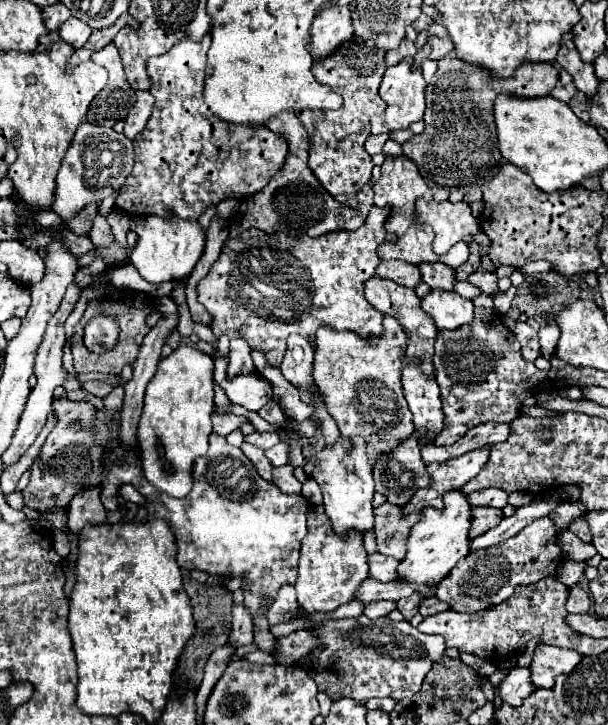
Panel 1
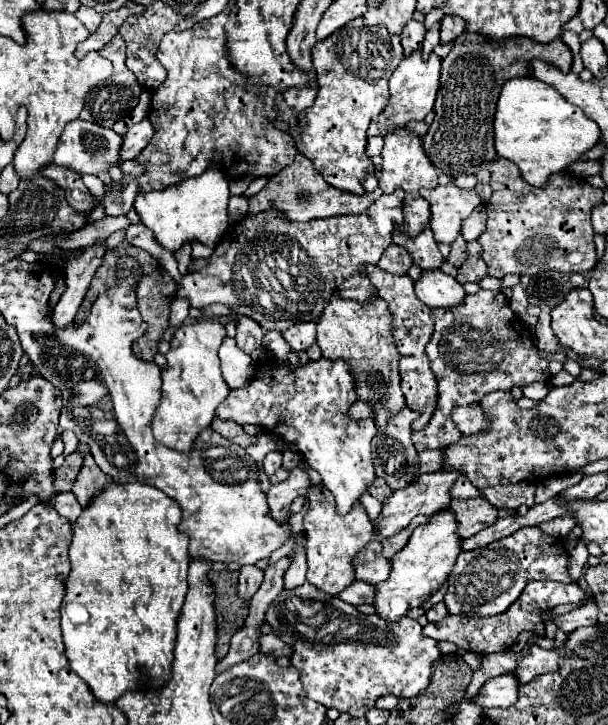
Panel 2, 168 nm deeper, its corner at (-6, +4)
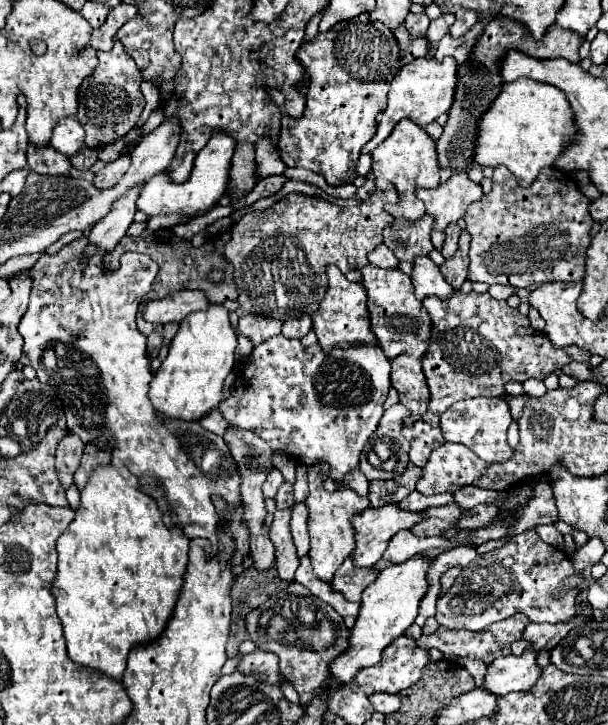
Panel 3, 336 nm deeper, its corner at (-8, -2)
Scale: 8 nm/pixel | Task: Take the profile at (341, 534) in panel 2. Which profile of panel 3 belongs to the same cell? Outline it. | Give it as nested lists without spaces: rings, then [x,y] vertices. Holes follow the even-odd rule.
[[[318,462],[316,466],[308,466],[308,496],[306,506],[310,512],[308,518],[308,532],[310,532],[310,560],[314,574],[322,578],[324,582],[330,582],[330,574],[350,556],[350,550],[354,550],[354,530],[350,526],[350,518],[370,506],[370,500],[364,496],[358,496],[348,486],[338,486],[334,492],[324,490],[324,482],[328,478],[328,464]]]

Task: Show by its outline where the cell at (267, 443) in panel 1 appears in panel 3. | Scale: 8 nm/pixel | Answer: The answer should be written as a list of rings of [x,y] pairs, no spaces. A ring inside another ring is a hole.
[[[210,410],[208,414],[204,414],[204,416],[200,418],[200,424],[202,424],[206,430],[210,430],[210,432],[214,432],[214,434],[218,434],[218,436],[222,436],[222,432],[226,432],[226,426],[228,426],[228,422],[226,422],[224,416],[220,414],[220,410]]]

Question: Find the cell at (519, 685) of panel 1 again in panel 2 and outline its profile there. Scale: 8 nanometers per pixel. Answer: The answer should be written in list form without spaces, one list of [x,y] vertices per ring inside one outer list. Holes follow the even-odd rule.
[[[506,672],[506,674],[502,674],[502,676],[490,678],[490,680],[482,686],[476,702],[478,702],[482,708],[492,708],[492,706],[508,708],[508,706],[516,704],[518,698],[520,698],[520,696],[518,696],[518,686],[520,686],[520,682],[518,682],[518,678],[516,678],[514,672]]]

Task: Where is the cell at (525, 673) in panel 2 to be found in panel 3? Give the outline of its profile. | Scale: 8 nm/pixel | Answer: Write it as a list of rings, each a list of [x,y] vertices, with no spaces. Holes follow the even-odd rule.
[[[524,650],[520,656],[502,656],[488,664],[482,690],[494,696],[506,696],[510,692],[530,690],[540,678],[540,666],[536,666],[536,654]]]

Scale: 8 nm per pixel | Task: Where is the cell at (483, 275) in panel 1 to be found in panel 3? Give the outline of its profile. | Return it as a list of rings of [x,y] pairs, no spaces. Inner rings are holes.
[[[462,230],[456,254],[452,258],[444,260],[444,264],[440,268],[446,282],[456,290],[462,286],[462,282],[466,280],[466,274],[468,274],[468,264],[470,264],[468,262],[468,250],[470,250],[470,234],[466,230]]]

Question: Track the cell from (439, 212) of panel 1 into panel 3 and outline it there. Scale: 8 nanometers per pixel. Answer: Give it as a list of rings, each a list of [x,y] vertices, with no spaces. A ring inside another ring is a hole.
[[[462,170],[454,172],[438,188],[418,186],[416,194],[426,204],[426,214],[434,216],[434,230],[444,230],[450,222],[458,222],[472,202],[482,198],[482,188]]]

